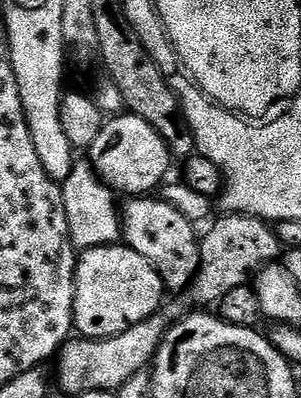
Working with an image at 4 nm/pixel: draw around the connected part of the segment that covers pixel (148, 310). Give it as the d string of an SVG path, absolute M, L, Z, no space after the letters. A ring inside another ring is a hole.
M124 243L84 250L78 256L75 271L74 330L83 337L117 337L123 331L135 327L135 323L143 323L143 319L155 315L166 300L165 285L161 280L162 274L157 273L155 267L143 259L143 255Z

